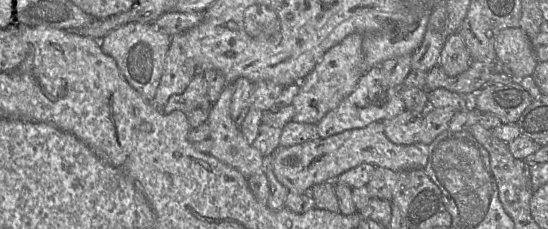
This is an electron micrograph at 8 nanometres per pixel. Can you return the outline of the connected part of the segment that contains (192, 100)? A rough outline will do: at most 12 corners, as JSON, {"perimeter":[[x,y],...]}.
{"perimeter":[[197,72],[186,90],[160,110],[182,111],[195,128],[207,121],[212,105],[205,77]]}

